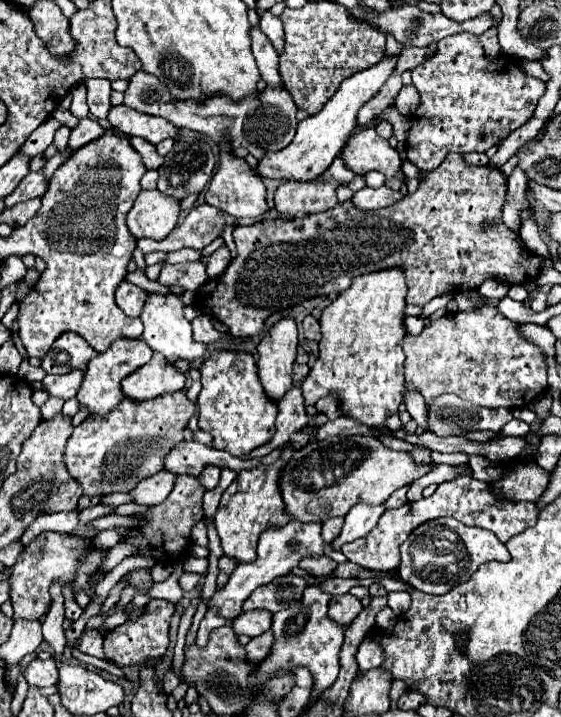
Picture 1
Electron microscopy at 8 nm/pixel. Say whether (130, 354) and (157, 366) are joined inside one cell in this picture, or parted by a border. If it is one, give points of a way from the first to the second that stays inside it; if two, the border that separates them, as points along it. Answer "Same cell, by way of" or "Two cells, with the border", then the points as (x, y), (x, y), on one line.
Two cells, with the border (125, 398), (122, 381), (129, 374), (137, 370), (137, 368), (147, 364), (154, 351)

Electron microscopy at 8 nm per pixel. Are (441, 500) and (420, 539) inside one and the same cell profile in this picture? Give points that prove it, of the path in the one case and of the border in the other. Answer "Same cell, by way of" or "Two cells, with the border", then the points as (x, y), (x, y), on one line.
Two cells, with the border (397, 574), (401, 563), (400, 547), (419, 526), (437, 518), (451, 517), (467, 526), (478, 526), (479, 528), (490, 530), (501, 542), (506, 543)

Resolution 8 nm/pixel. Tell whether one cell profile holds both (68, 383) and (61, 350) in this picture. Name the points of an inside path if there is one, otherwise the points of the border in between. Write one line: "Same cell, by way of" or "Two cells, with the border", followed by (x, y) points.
Two cells, with the border (47, 375), (63, 375), (68, 374), (71, 370), (86, 369)

